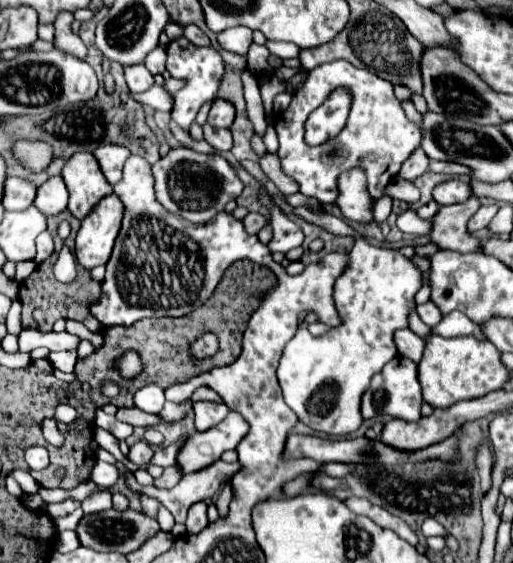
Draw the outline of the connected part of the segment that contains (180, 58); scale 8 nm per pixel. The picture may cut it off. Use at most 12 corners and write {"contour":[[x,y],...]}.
{"contour":[[186,37],[166,47],[166,71],[184,79],[172,119],[188,129],[224,75],[214,47]]}

